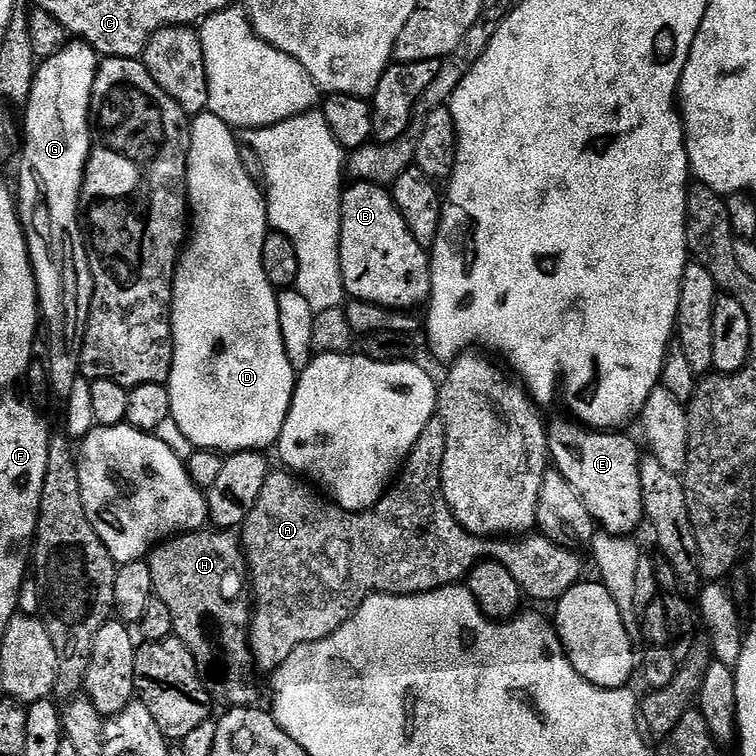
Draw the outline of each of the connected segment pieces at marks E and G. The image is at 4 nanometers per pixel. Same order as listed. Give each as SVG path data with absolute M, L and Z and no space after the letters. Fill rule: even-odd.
M567 418L568 420L556 420L551 421L548 424L548 455L550 457L551 463L554 465L555 471L562 474L562 478L566 478L566 482L570 482L570 486L574 486L574 490L578 490L578 498L582 498L582 506L586 506L586 510L590 510L593 520L596 521L597 525L603 531L614 534L615 536L626 536L631 537L633 535L632 531L635 530L639 524L643 525L645 523L646 517L644 515L644 507L642 506L642 482L640 481L640 462L642 459L642 448L639 443L635 444L628 436L620 436L619 431L616 430L597 430L595 428L589 428L575 419Z
M76 38L58 50L52 56L47 57L37 67L36 77L34 78L34 90L30 94L26 107L22 112L22 149L24 148L24 157L20 160L20 192L18 188L18 211L20 214L20 223L24 225L24 239L28 241L28 257L32 259L32 273L36 279L36 299L38 301L38 312L42 320L50 326L50 340L47 342L46 365L48 367L49 382L51 391L60 398L66 398L71 394L74 387L74 381L81 377L80 363L82 362L82 346L84 345L84 335L88 329L88 319L90 318L90 306L92 305L92 295L96 289L96 283L90 270L88 261L88 245L86 243L86 232L82 227L82 205L80 202L80 191L84 181L84 171L88 165L88 156L92 153L92 121L90 113L92 111L92 91L94 90L94 78L100 65L101 57L83 40Z

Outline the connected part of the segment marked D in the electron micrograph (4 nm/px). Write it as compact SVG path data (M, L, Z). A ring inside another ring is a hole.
M207 110L191 121L192 137L190 138L190 154L188 155L188 206L190 209L190 231L186 243L180 253L180 263L176 266L176 277L172 283L172 345L174 358L171 364L171 378L167 382L171 394L171 419L176 421L192 446L202 449L231 454L242 451L263 451L264 448L279 443L282 427L292 405L293 390L298 379L295 368L290 366L286 355L285 343L278 326L278 292L266 278L266 270L262 270L262 242L269 234L268 205L261 185L251 180L239 157L240 144L235 131L222 118L218 118Z

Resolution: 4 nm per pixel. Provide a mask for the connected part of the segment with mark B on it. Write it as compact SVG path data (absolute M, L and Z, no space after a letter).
M352 182L340 198L340 265L344 291L351 299L377 304L393 310L416 310L432 294L432 262L429 253L410 234L406 218L392 201L391 191L379 184Z

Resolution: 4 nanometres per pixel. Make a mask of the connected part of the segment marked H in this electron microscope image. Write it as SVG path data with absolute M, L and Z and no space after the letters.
M201 530L198 532L185 532L181 535L171 537L159 544L148 553L146 559L150 566L150 574L154 578L154 594L162 602L166 602L170 609L170 618L174 618L173 633L177 640L182 641L186 650L195 658L196 665L200 671L200 677L204 679L206 690L210 693L213 701L224 703L224 706L233 708L247 708L255 705L256 700L256 680L252 677L254 673L254 661L252 659L252 646L248 642L248 632L252 629L253 601L250 599L250 577L248 575L248 560L244 556L244 546L241 537L232 530Z

